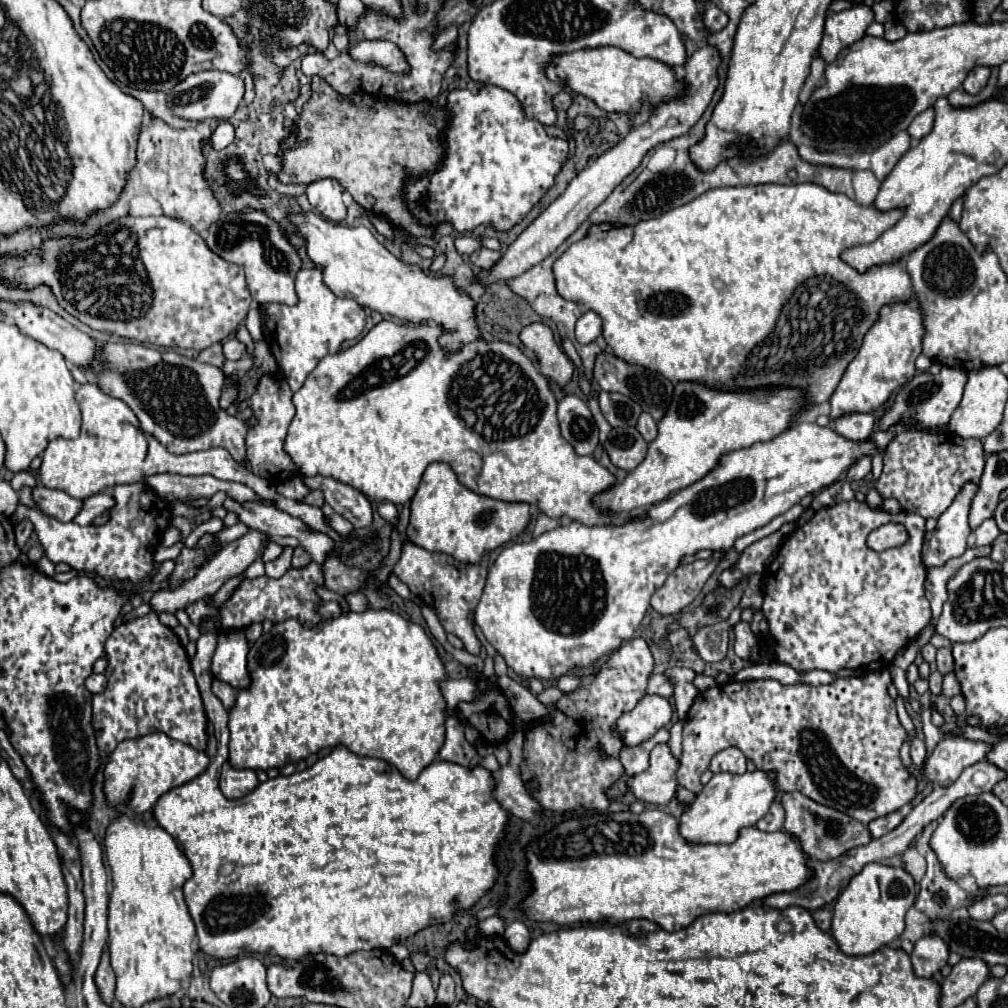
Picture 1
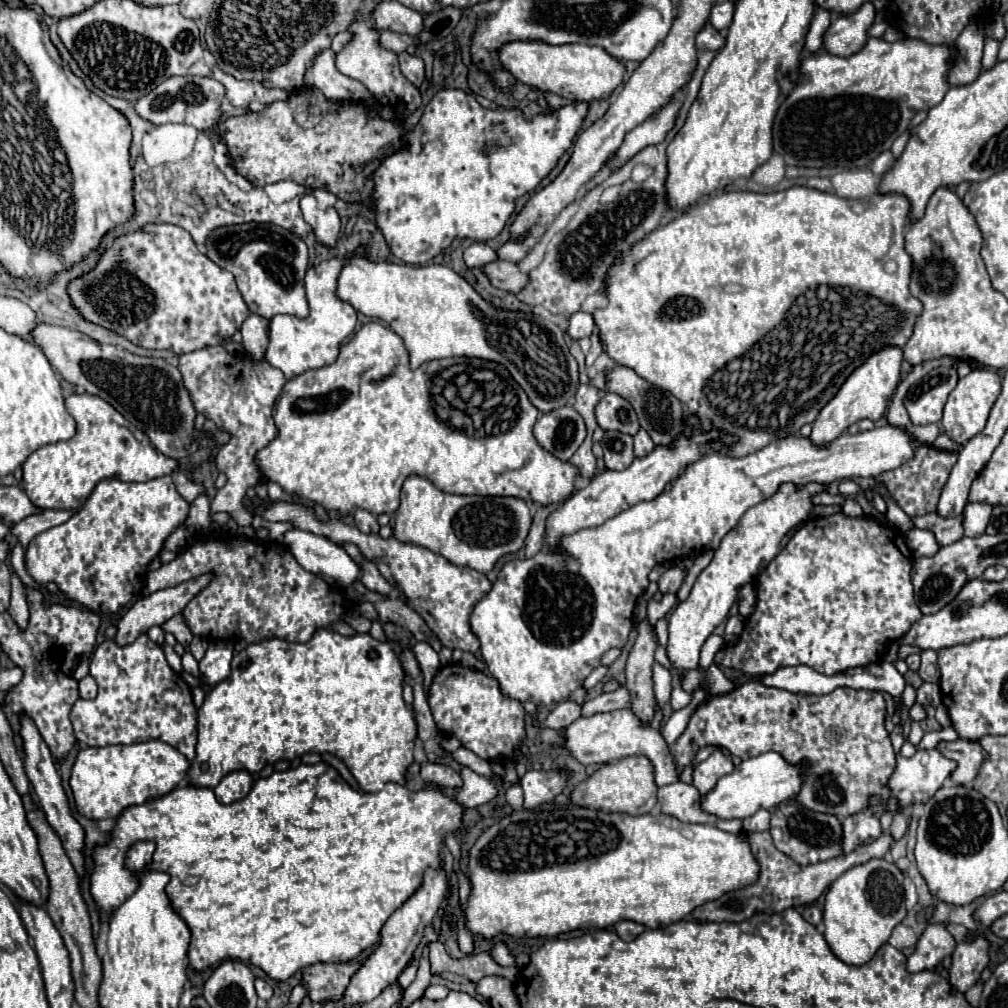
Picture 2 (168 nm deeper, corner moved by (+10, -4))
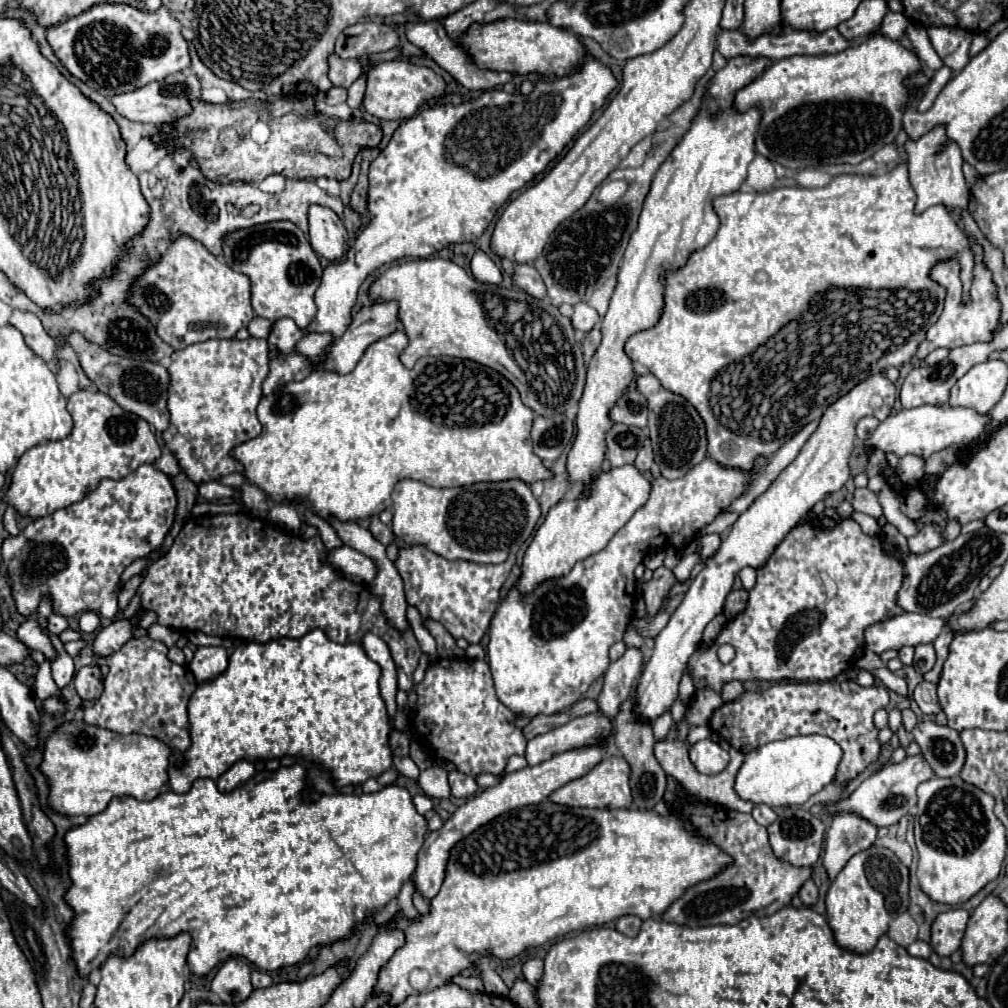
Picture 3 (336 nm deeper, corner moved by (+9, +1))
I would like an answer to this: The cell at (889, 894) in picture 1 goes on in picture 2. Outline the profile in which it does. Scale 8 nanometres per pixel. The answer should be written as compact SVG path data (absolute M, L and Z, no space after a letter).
M870 860L844 872L828 888L824 906L824 938L830 950L846 964L866 964L888 942L894 926L906 916L904 876L886 860Z

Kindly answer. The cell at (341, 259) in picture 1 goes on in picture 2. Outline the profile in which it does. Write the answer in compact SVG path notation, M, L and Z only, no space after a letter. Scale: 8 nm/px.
M352 256L344 262L336 296L350 306L354 306L364 316L386 320L392 330L404 340L410 352L410 366L418 368L424 362L452 356L474 356L484 360L494 360L504 364L514 380L526 390L530 402L540 412L550 412L554 408L566 406L572 402L576 384L578 384L578 364L568 352L568 346L562 338L562 330L552 320L538 314L508 312L490 306L482 296L454 270L442 264L430 266L410 266L410 264L392 264L392 262L372 262L362 256Z

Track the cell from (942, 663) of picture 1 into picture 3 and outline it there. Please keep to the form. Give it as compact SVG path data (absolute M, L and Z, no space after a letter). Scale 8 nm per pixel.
M931 643L927 645L917 645L915 647L915 657L913 657L913 669L921 675L931 671L935 665L935 649Z

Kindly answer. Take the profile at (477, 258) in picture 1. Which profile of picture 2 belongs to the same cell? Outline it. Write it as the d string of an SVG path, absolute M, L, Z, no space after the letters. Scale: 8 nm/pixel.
M506 260L488 262L482 266L482 272L488 276L488 280L494 288L508 290L512 294L520 292L528 280L528 276L522 274L514 262L506 262Z

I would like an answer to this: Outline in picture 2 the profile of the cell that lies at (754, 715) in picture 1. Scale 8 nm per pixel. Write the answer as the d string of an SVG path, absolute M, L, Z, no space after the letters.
M748 680L742 686L734 688L732 692L710 694L706 702L700 704L690 716L684 734L668 748L678 774L684 772L684 768L690 764L696 752L704 746L722 746L732 756L742 756L744 760L766 752L778 752L792 766L802 766L802 764L806 766L804 770L806 782L794 796L794 802L814 812L848 818L852 814L864 812L870 806L872 796L880 798L882 804L890 796L888 780L896 768L896 754L890 742L890 734L884 726L884 716L886 716L886 704L882 692L878 690L836 688L834 692L824 696L814 696L814 694L802 696L778 688L768 688L760 680Z

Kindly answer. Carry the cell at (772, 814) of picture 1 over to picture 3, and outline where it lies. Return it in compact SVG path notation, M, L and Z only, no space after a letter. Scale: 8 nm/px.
M755 805L755 809L753 809L753 819L755 819L759 825L767 827L767 825L771 825L771 823L777 819L777 815L775 815L775 811L773 811L769 805Z

